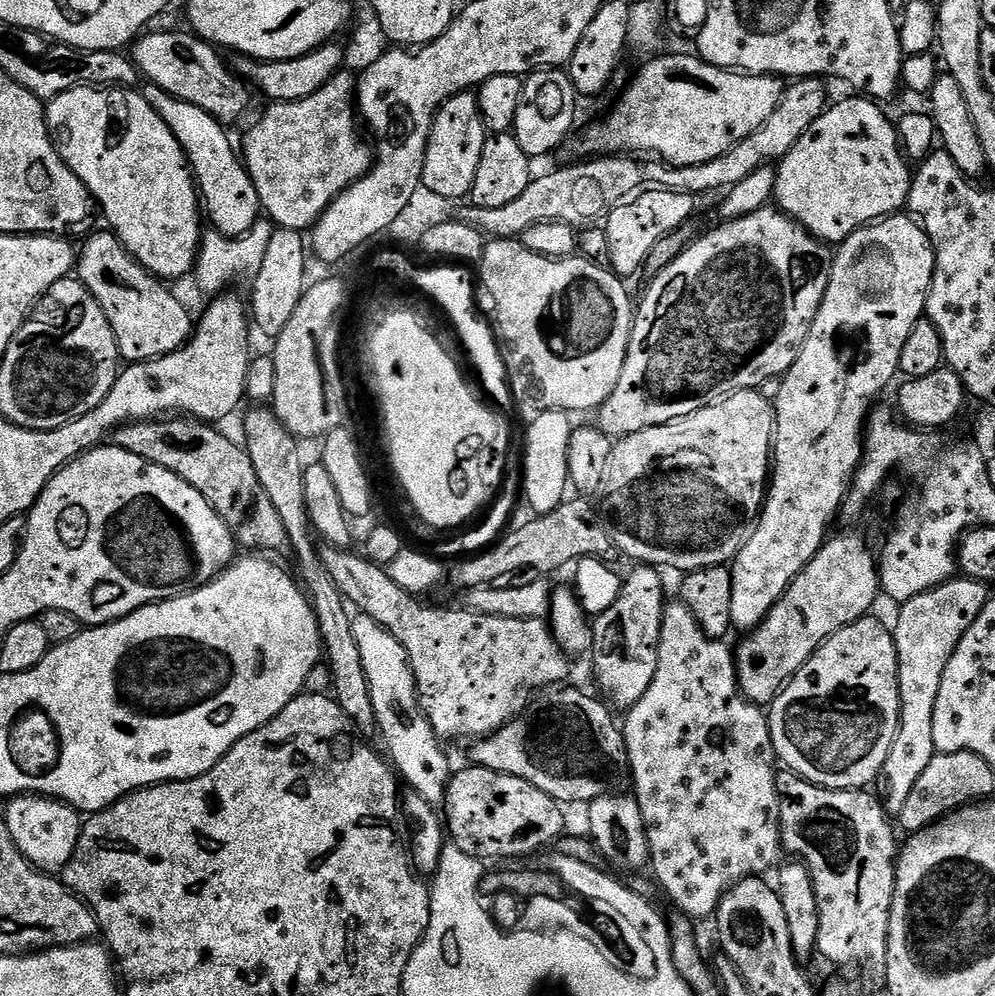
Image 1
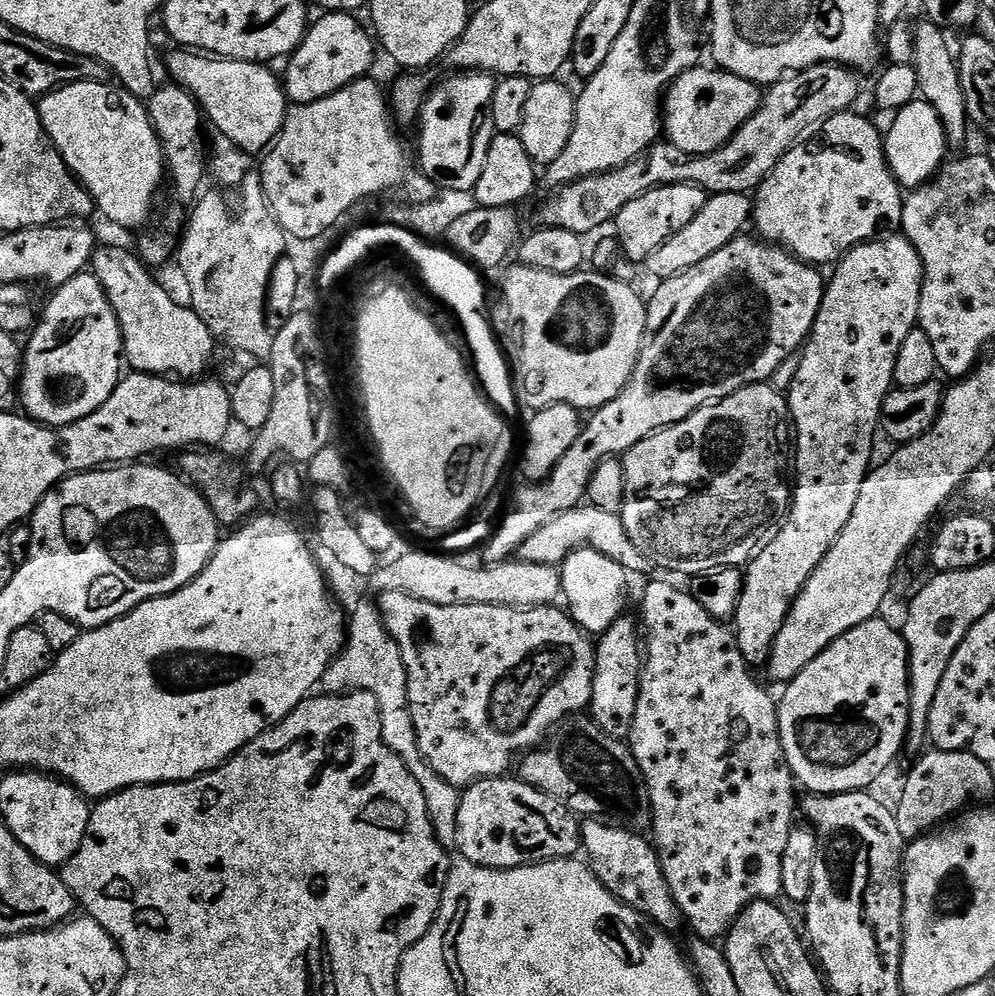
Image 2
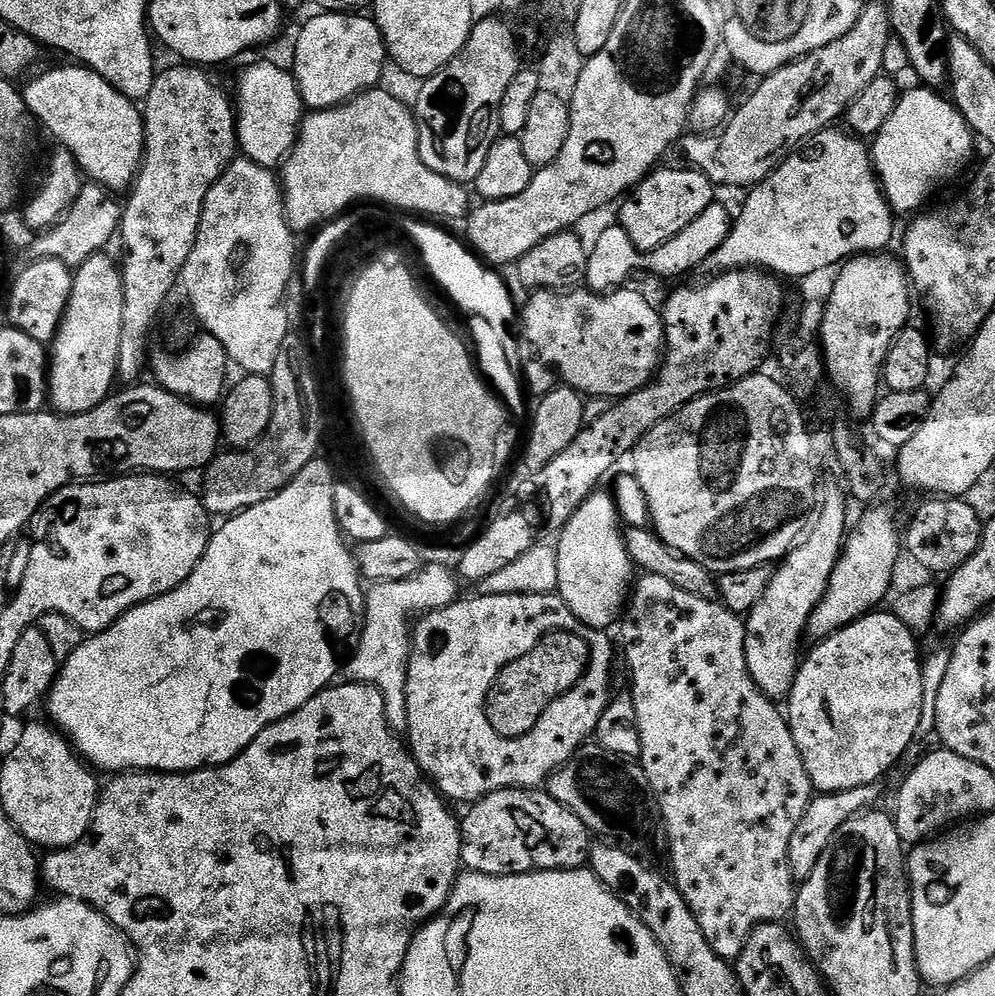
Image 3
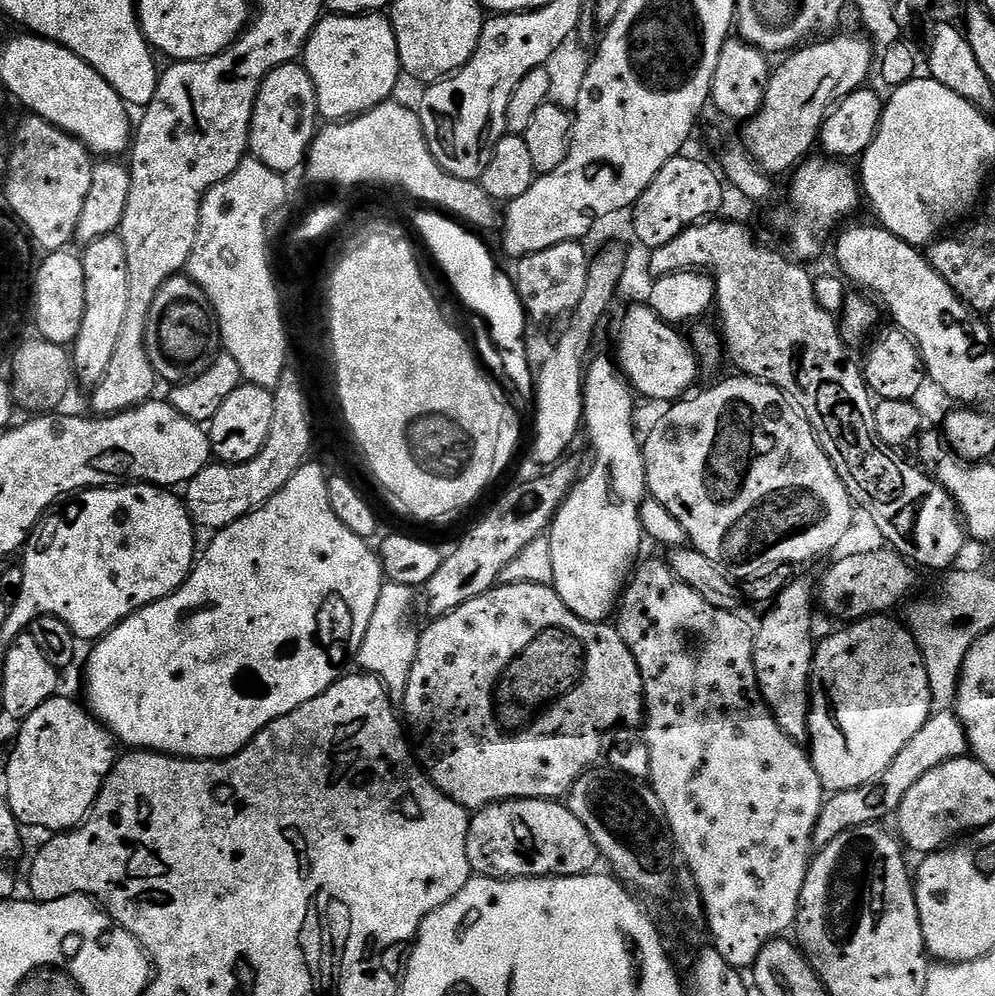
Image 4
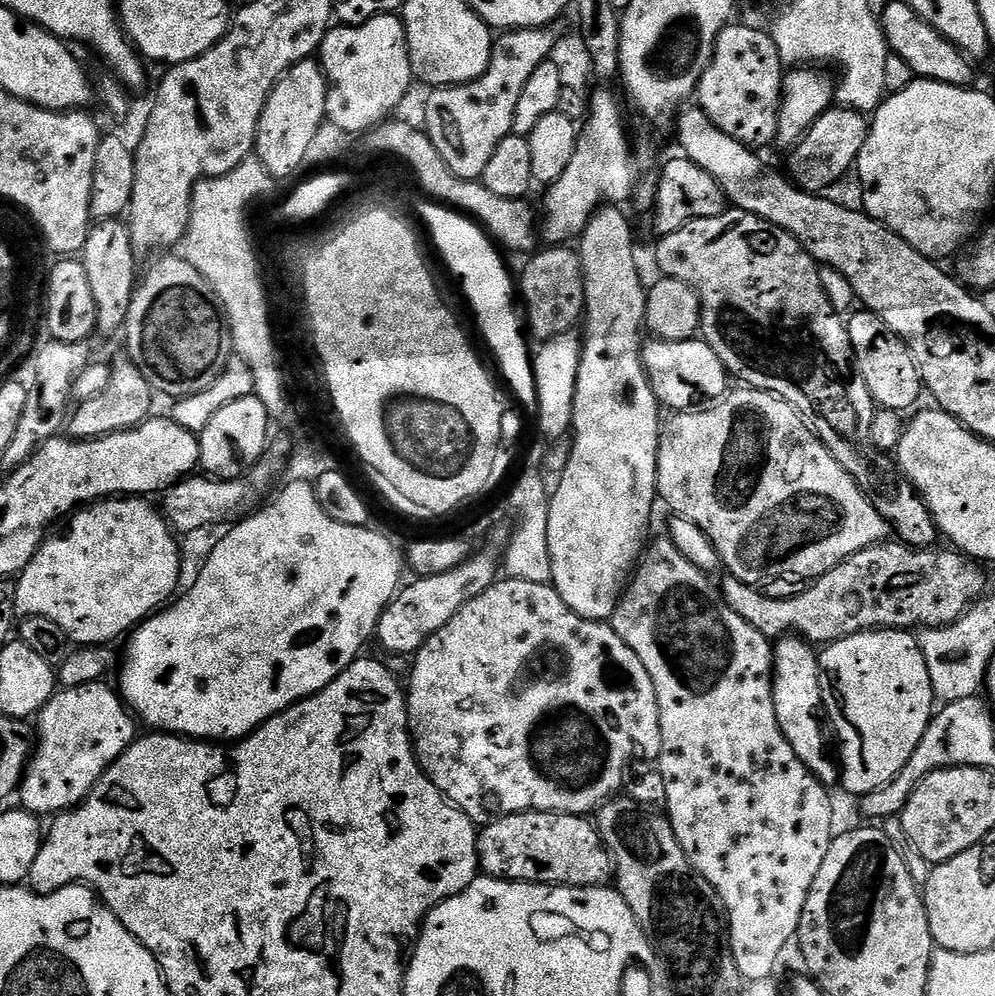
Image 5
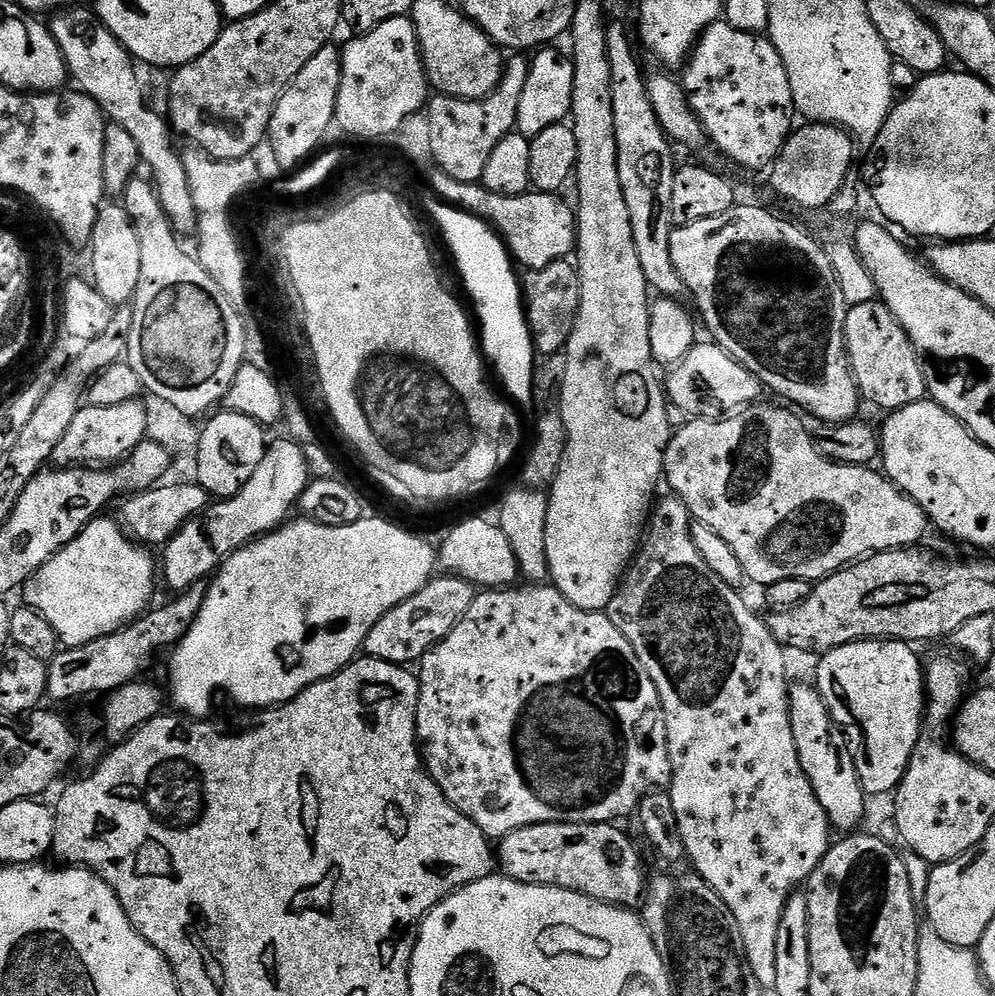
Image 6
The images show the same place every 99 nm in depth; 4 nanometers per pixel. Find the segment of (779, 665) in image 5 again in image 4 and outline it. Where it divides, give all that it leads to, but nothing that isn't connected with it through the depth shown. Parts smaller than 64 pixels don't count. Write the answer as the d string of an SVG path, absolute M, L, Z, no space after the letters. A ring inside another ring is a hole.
M793 579L784 587L781 592L777 593L776 599L771 601L768 613L760 620L760 625L755 625L752 645L754 646L754 670L756 671L756 681L760 684L760 697L764 699L772 716L778 722L778 726L789 736L791 740L804 742L808 739L808 710L810 707L810 677L812 675L812 653L814 651L814 639L812 640L812 604L814 608L814 588L804 580Z

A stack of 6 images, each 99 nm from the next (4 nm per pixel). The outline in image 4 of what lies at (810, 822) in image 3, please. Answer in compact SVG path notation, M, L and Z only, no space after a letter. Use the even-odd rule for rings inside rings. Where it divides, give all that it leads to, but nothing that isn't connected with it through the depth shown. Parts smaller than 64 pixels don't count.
M933 711L926 726L922 726L922 730L918 730L918 734L914 734L914 738L910 738L910 742L906 742L902 754L898 754L898 758L894 758L894 762L890 762L888 769L882 774L878 774L878 778L845 792L831 793L825 799L822 810L818 814L818 822L814 826L813 849L824 848L830 842L834 842L834 838L838 838L838 834L855 828L857 824L879 825L884 822L880 820L886 819L887 816L888 819L895 817L896 811L902 806L902 798L906 798L910 786L914 786L914 782L918 782L918 778L926 778L926 774L930 774L930 770L951 760L967 757L969 752L966 730L955 711Z

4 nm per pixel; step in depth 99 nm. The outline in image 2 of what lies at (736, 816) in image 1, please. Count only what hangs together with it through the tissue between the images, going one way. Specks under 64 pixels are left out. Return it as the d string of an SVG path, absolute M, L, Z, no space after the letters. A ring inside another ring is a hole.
M653 579L653 580L652 580L652 581L651 581L651 582L648 582L648 583L652 583L652 582L653 582L653 584L648 584L648 585L646 585L646 586L645 586L645 588L644 588L644 597L642 597L642 598L641 598L641 600L640 600L640 612L641 612L641 614L642 614L642 615L644 615L644 624L645 624L645 625L644 625L644 624L643 624L643 627L644 627L644 628L645 628L645 629L646 629L646 651L645 651L645 652L644 652L644 668L643 668L643 670L642 670L642 671L641 671L641 672L640 672L640 693L639 693L639 694L638 694L638 710L637 710L637 711L636 711L636 713L635 713L635 714L634 714L634 726L633 726L633 727L632 727L632 734L631 734L631 737L630 737L630 747L631 747L631 750L632 750L632 753L633 753L633 754L634 754L634 758L635 758L635 759L636 759L636 761L637 761L637 762L638 762L638 766L639 766L639 767L640 767L640 769L641 769L641 770L642 770L642 774L643 774L643 775L644 775L644 781L645 781L645 782L646 782L646 790L647 790L647 791L648 791L648 793L649 793L649 794L650 794L650 806L651 806L651 807L652 807L652 827L651 827L651 829L650 829L650 840L651 840L651 843L652 843L652 844L653 844L653 845L654 845L654 847L655 847L655 850L656 850L656 857L658 857L658 858L659 858L659 860L660 860L660 865L661 865L661 866L662 866L662 874L663 874L663 875L664 875L664 877L665 877L665 878L666 878L666 882L667 882L667 883L668 883L668 885L669 885L669 886L670 886L670 894L671 894L671 895L672 895L672 897L673 897L673 898L674 898L674 902L675 902L675 903L676 903L676 905L677 905L677 906L678 906L678 907L680 907L680 914L681 914L681 917L683 917L683 919L684 919L684 920L685 920L685 921L686 921L686 924L687 924L687 927L688 927L688 924L689 924L689 926L690 926L690 927L692 927L692 929L691 929L691 931L692 931L692 932L693 932L693 933L695 933L695 935L697 935L697 936L700 936L700 937L701 937L701 938L702 938L702 939L706 939L706 940L709 940L709 941L713 941L713 942L716 942L716 941L719 941L719 940L720 940L720 939L721 939L721 938L724 938L724 937L727 937L727 934L728 934L728 930L729 930L729 928L731 928L731 926L732 926L732 924L733 924L733 923L734 923L734 921L736 921L736 919L737 919L737 918L738 918L738 914L742 914L742 910L743 910L743 909L744 909L744 908L745 908L745 907L746 907L746 906L747 906L747 904L752 904L752 903L754 903L754 902L755 902L755 900L770 900L770 901L775 901L775 900L776 900L776 899L777 899L777 897L779 897L779 896L780 896L780 895L781 895L781 891L780 891L780 887L781 887L781 886L782 886L782 850L786 850L786 838L790 838L790 834L791 834L791 833L792 833L792 830L793 830L793 827L794 827L794 821L792 821L792 815L794 815L794 814L795 814L795 812L798 812L798 796L797 796L797 800L796 800L796 792L797 792L797 793L798 793L798 785L797 785L797 783L796 783L796 781L795 781L795 779L794 779L794 777L793 777L793 775L792 775L792 771L791 771L791 770L790 770L790 766L789 766L789 765L788 765L788 763L787 763L787 762L786 762L786 758L785 758L785 757L784 757L784 751L783 751L783 750L782 750L782 738L781 738L781 737L780 737L780 727L779 727L779 726L778 726L778 714L777 714L777 713L776 713L776 709L777 709L777 707L778 707L778 704L777 704L777 701L776 701L776 700L775 700L775 699L774 699L774 696L773 696L773 700L772 700L772 696L771 696L771 694L770 694L770 693L768 693L768 692L767 692L767 690L766 690L766 689L764 689L764 688L763 688L763 686L762 686L762 685L760 685L760 684L759 684L759 682L758 682L758 681L756 681L756 680L755 680L755 678L754 678L754 677L752 677L752 672L753 672L753 669L752 669L752 668L751 668L751 667L750 667L750 666L749 666L749 664L748 664L748 663L746 663L746 662L745 662L745 660L744 660L744 655L743 655L743 654L742 654L742 650L738 650L738 642L737 642L737 641L736 641L736 634L735 634L735 631L733 631L733 629L732 629L732 628L731 628L731 627L729 627L729 625L728 625L728 624L727 624L727 623L724 623L724 622L721 622L721 621L718 621L718 620L715 620L715 619L714 619L714 618L710 618L710 614L706 614L706 610L702 610L702 606L698 606L698 602L697 602L697 601L696 601L696 599L694 599L694 597L693 597L693 596L692 596L692 594L691 594L691 591L688 591L688 590L685 590L685 589L684 589L684 592L683 592L683 590L682 590L682 589L680 589L680 588L675 588L675 586L674 586L674 585L672 585L672 584L667 584L667 582L666 582L666 581L664 581L664 580L656 580L656 581L655 581L655 580L656 580L656 579Z

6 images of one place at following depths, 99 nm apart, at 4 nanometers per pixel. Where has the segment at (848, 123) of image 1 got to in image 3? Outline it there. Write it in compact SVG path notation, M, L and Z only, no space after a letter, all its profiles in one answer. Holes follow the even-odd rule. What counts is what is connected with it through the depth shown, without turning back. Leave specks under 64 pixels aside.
M833 126L815 132L811 138L795 152L790 153L761 184L755 185L747 193L740 216L735 217L732 232L706 258L702 266L708 274L721 270L735 270L739 267L767 270L777 277L812 276L815 272L835 269L845 260L861 254L880 254L892 240L897 217L880 187L880 177L872 162L869 145L861 137Z

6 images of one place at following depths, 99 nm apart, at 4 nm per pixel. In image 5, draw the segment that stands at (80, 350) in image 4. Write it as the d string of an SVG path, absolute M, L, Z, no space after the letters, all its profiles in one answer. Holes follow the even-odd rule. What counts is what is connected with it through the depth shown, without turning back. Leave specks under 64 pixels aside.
M119 219L102 220L91 225L86 246L82 253L82 263L86 278L90 278L90 290L94 290L96 303L96 323L99 331L116 332L125 327L128 307L138 283L136 263L138 257L132 251L132 234L127 223Z

